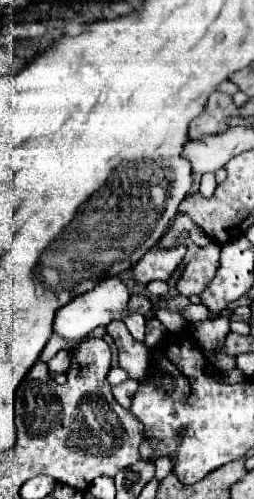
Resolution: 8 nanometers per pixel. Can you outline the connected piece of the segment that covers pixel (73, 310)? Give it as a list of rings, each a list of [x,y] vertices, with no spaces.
[[[114,275],[114,277],[100,279],[98,285],[92,291],[82,293],[80,297],[72,299],[68,305],[64,305],[64,307],[60,307],[56,311],[54,331],[60,337],[66,337],[66,339],[80,339],[86,333],[90,333],[92,329],[96,329],[98,325],[108,325],[110,321],[118,319],[118,321],[124,321],[124,325],[134,335],[134,339],[142,343],[144,341],[144,325],[146,325],[146,321],[144,321],[144,315],[128,311],[128,299],[130,299],[130,293],[128,293],[126,281],[122,277]]]

